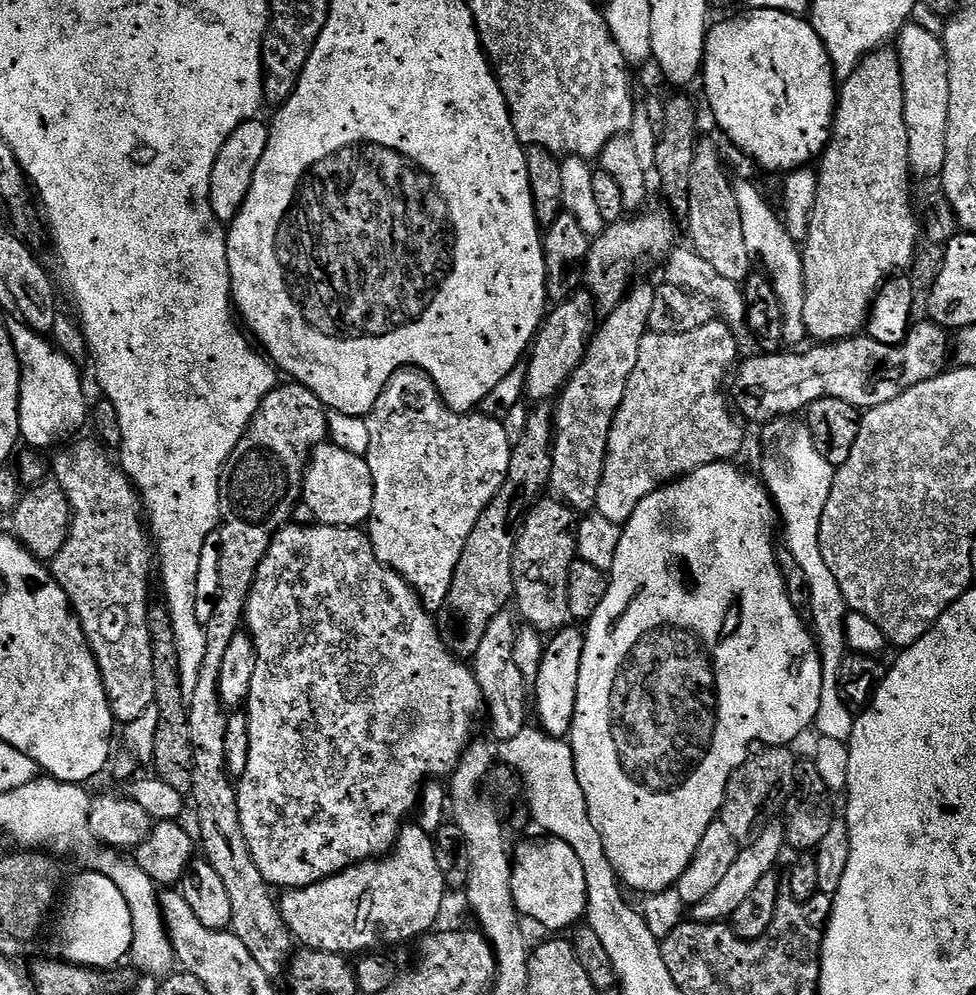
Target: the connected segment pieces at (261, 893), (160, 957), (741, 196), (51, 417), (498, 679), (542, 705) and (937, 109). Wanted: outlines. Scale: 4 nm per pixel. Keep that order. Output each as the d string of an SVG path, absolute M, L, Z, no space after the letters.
M284 382L272 389L270 394L266 394L266 398L260 403L260 409L257 410L254 418L243 438L238 442L238 446L230 454L230 458L224 463L224 470L220 478L220 515L222 517L218 525L218 540L220 536L220 589L216 592L216 605L212 608L212 617L207 617L204 624L204 633L206 634L206 658L202 658L202 670L198 672L198 686L194 688L194 698L187 700L188 702L188 721L190 722L190 738L196 747L196 753L192 759L192 791L190 793L190 804L196 807L196 820L200 823L200 836L198 832L198 840L204 843L203 859L210 862L210 866L214 866L214 870L218 870L218 875L222 878L222 883L226 886L226 894L230 894L230 910L232 911L232 926L231 932L238 938L242 938L246 950L250 950L250 954L254 958L254 962L258 962L258 966L262 966L262 970L266 970L266 974L273 978L283 977L285 975L288 962L294 955L294 937L292 931L286 926L286 922L280 913L280 905L277 897L272 897L273 889L270 887L266 878L262 878L262 870L258 870L258 866L254 862L254 858L250 854L250 846L246 846L246 834L242 834L242 822L238 814L238 798L236 797L236 784L233 777L228 774L226 766L226 726L228 725L229 709L224 707L222 698L219 694L219 675L222 674L222 662L225 661L226 650L229 649L230 642L234 636L242 631L242 625L246 620L248 611L248 595L252 589L252 583L256 580L256 575L260 569L264 555L268 553L268 548L272 545L272 538L285 527L293 519L292 516L296 512L296 504L301 503L304 495L304 473L308 470L308 461L312 459L312 452L315 451L320 444L325 443L329 439L329 409L325 408L324 404L315 394L299 382Z
M60 784L60 848L72 856L81 856L84 859L85 869L100 872L126 898L130 906L132 919L132 950L130 960L133 960L144 972L149 972L155 978L163 978L177 967L176 955L160 913L160 898L158 885L152 881L150 874L142 870L131 859L123 860L119 851L107 846L98 846L96 835L90 830L90 806L92 796L84 793L85 789L78 784Z
M748 180L735 181L738 208L742 218L742 236L746 238L748 255L755 258L763 271L771 280L778 300L782 302L782 318L784 319L784 344L800 346L806 340L808 331L804 315L806 314L806 278L804 277L804 258L799 243L791 240L778 212L768 205L768 200Z
M19 318L9 319L8 333L20 363L20 440L23 443L28 443L25 445L32 450L45 450L44 448L52 447L55 449L80 434L75 434L75 432L82 431L84 423L88 420L88 396L84 393L80 372L76 369L75 362L62 349L55 348L48 341L51 339L45 333L34 331L23 320Z
M505 610L486 626L486 634L482 638L482 646L478 646L478 654L474 658L474 671L478 678L478 686L484 695L486 712L492 715L492 732L497 741L509 740L518 734L529 723L530 688L524 679L522 670L514 662L514 642L518 625L517 617Z
M576 626L561 628L545 643L540 672L534 681L534 714L540 718L539 727L548 736L567 737L578 706L578 670L582 670L584 632L572 627Z
M907 23L898 33L898 51L902 66L902 86L906 102L906 130L910 138L910 162L913 173L939 177L946 162L946 130L950 106L950 78L944 42L940 36L922 30L922 26Z

